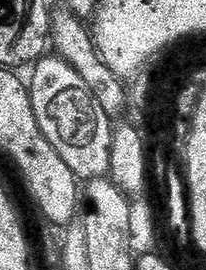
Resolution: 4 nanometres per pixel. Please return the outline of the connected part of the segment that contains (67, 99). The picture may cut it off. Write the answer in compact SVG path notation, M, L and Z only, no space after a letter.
M48 54L36 60L30 72L29 91L37 126L41 126L41 134L45 134L53 150L61 154L61 162L69 166L76 181L106 177L111 171L113 117L101 110L101 102L93 98L93 90L85 86L81 74L61 57Z

